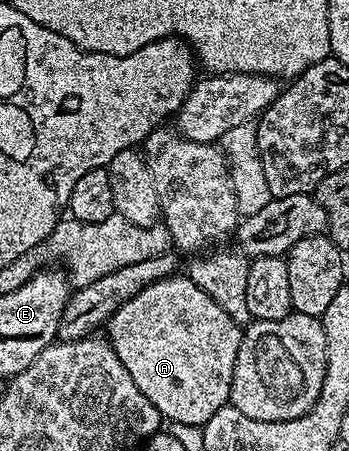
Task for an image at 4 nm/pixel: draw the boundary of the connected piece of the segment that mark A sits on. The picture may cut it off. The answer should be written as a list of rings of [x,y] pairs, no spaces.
[[[189,276],[164,277],[143,287],[143,291],[139,291],[139,295],[127,299],[127,303],[117,306],[116,311],[108,319],[108,329],[107,340],[112,345],[115,355],[119,355],[119,363],[123,363],[123,367],[127,367],[127,375],[131,375],[131,379],[135,379],[135,387],[139,387],[139,391],[143,391],[143,395],[147,395],[147,399],[151,399],[151,403],[160,411],[166,422],[203,427],[209,422],[211,415],[215,415],[215,411],[219,411],[224,405],[229,404],[231,379],[235,375],[235,359],[239,355],[243,329],[238,321],[231,319],[231,315],[227,315],[227,311],[223,311],[223,307],[219,307],[219,303],[215,303],[215,299],[211,299],[211,295],[207,295],[207,291],[203,291],[203,287],[195,284]]]

